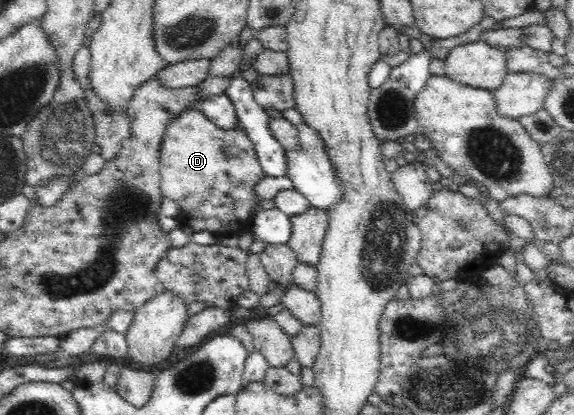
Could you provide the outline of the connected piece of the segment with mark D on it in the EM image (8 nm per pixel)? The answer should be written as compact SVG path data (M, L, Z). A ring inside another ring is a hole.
M186 109L178 117L170 119L162 137L161 149L158 149L158 163L160 192L163 197L171 199L180 207L180 217L184 217L184 223L188 223L187 226L194 232L211 231L217 236L239 236L248 231L242 229L242 225L250 219L252 207L260 203L258 196L254 194L254 185L266 175L254 153L252 141L250 137L246 137L242 125L238 123L238 128L234 129L218 128L218 125L211 122L201 110Z

